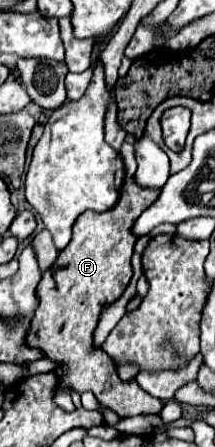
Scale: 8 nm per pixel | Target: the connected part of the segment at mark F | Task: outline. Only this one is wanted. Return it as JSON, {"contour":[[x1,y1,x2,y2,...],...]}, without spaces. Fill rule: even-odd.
{"contour":[[127,179,121,199,113,209,105,213,87,211,77,217,69,245,59,251,55,267,49,267,39,281,39,287,35,291,39,307,35,309,27,331,27,347,43,351,47,359,57,363,55,373,59,379,59,389,77,393,91,391,101,407,115,411,119,417,135,417,141,413,159,415,163,407,161,401,143,391,135,379,119,379,115,361,93,343,93,333,97,329,101,311,123,295,133,277,131,255,137,237,131,233,131,225,157,195,159,191,143,189,135,185,133,179],[105,381,111,381,109,391,103,387]]}

